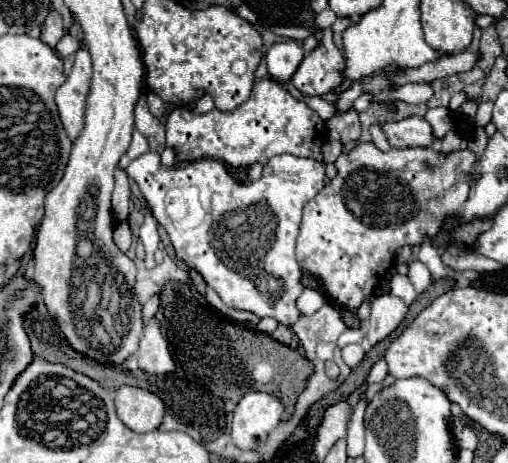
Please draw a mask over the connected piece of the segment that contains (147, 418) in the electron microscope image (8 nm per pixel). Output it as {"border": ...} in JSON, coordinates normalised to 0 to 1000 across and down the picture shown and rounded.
{"border":[[[248,829],[224,847],[224,873],[232,903],[264,933],[295,933],[315,924],[327,890],[323,868],[307,851]]]}

